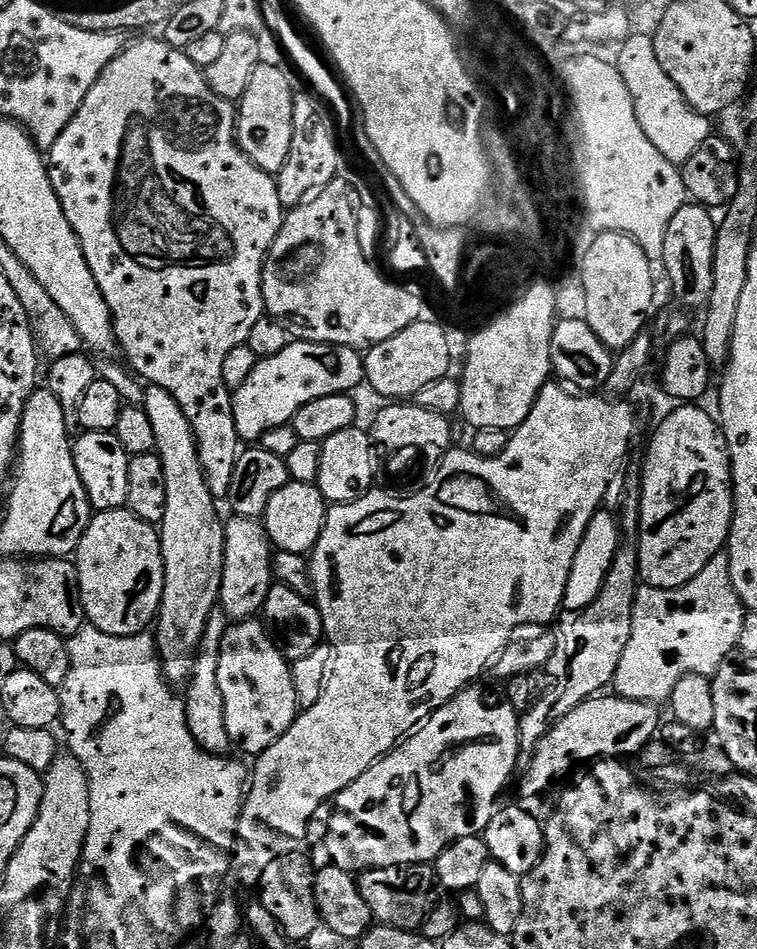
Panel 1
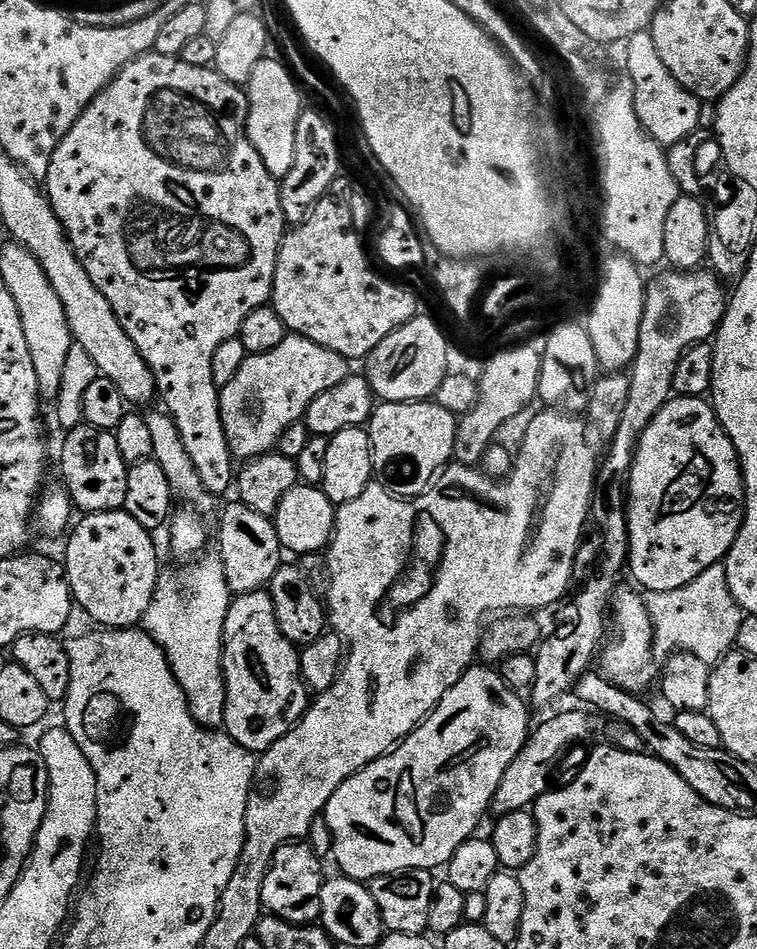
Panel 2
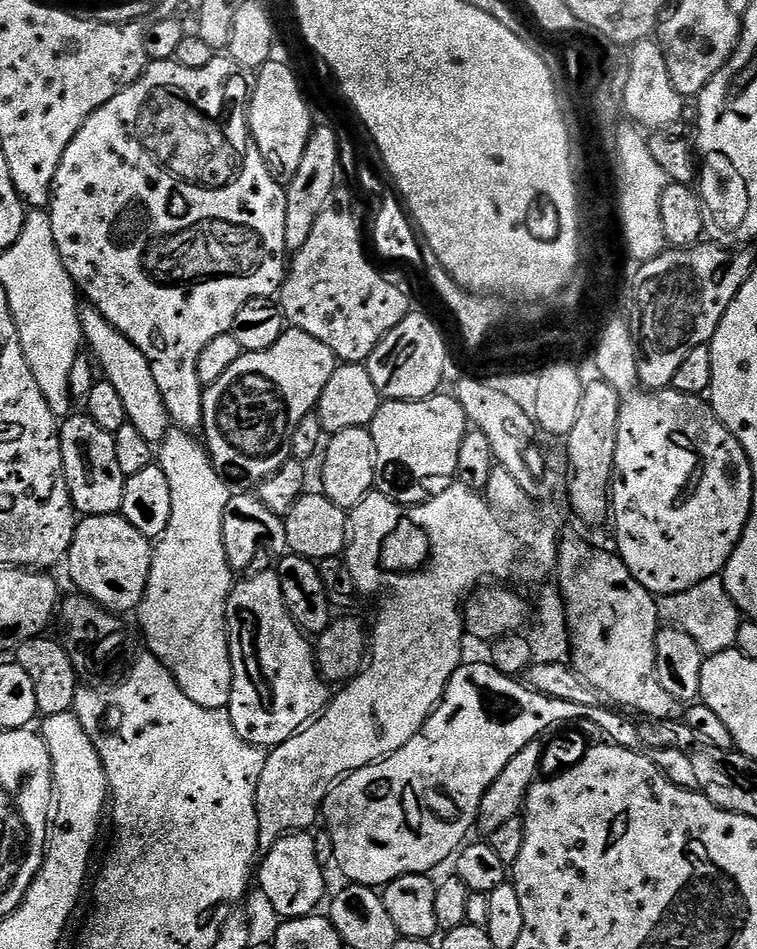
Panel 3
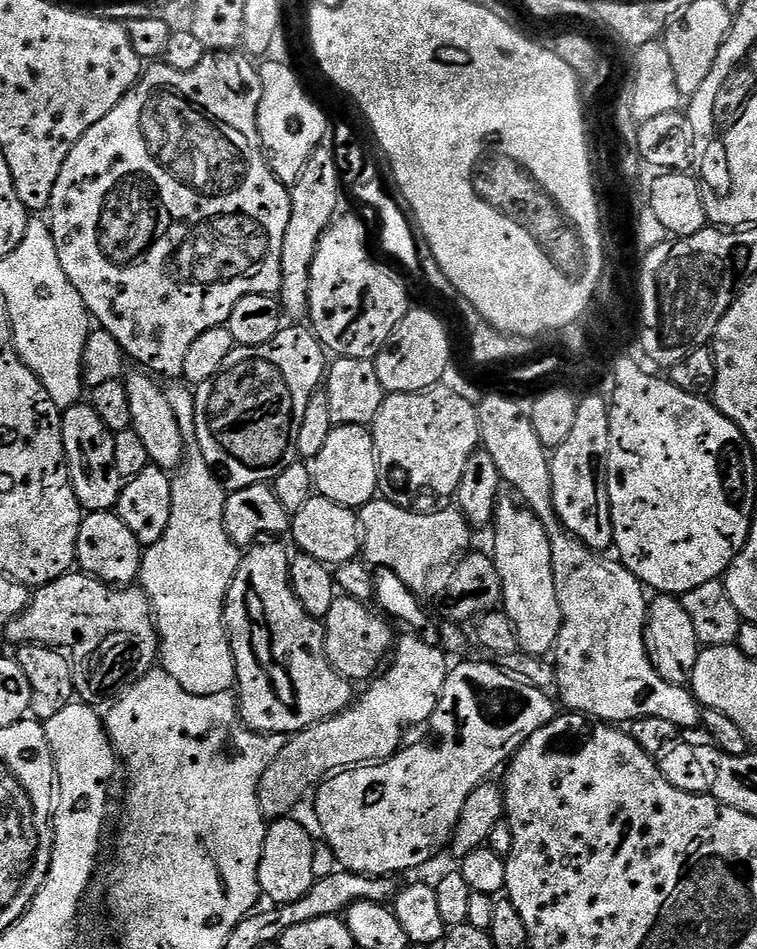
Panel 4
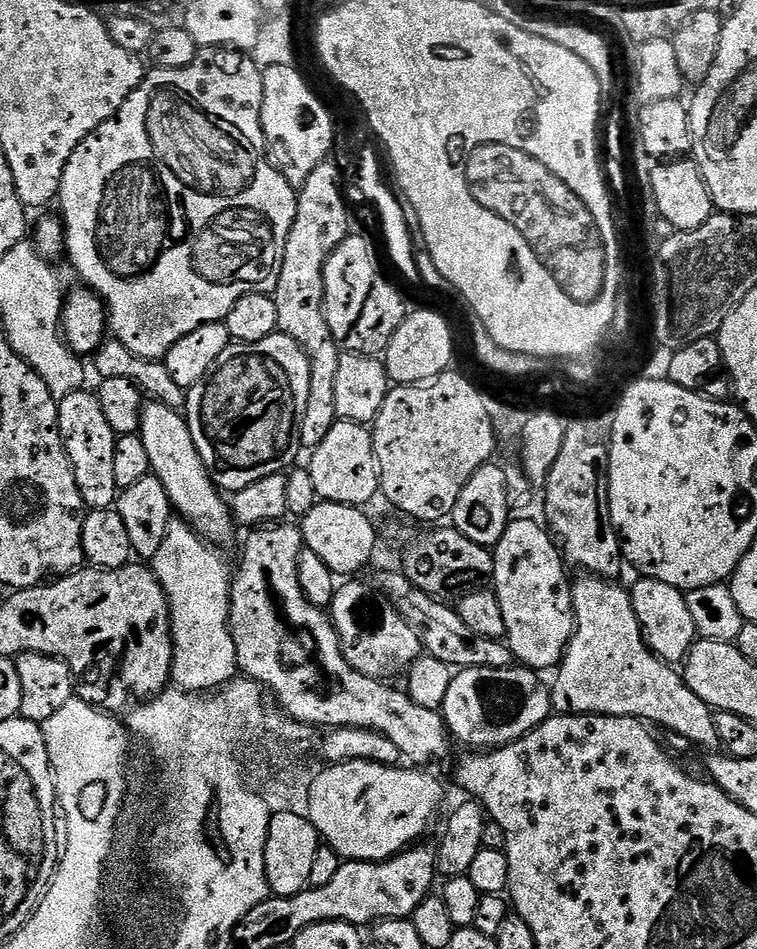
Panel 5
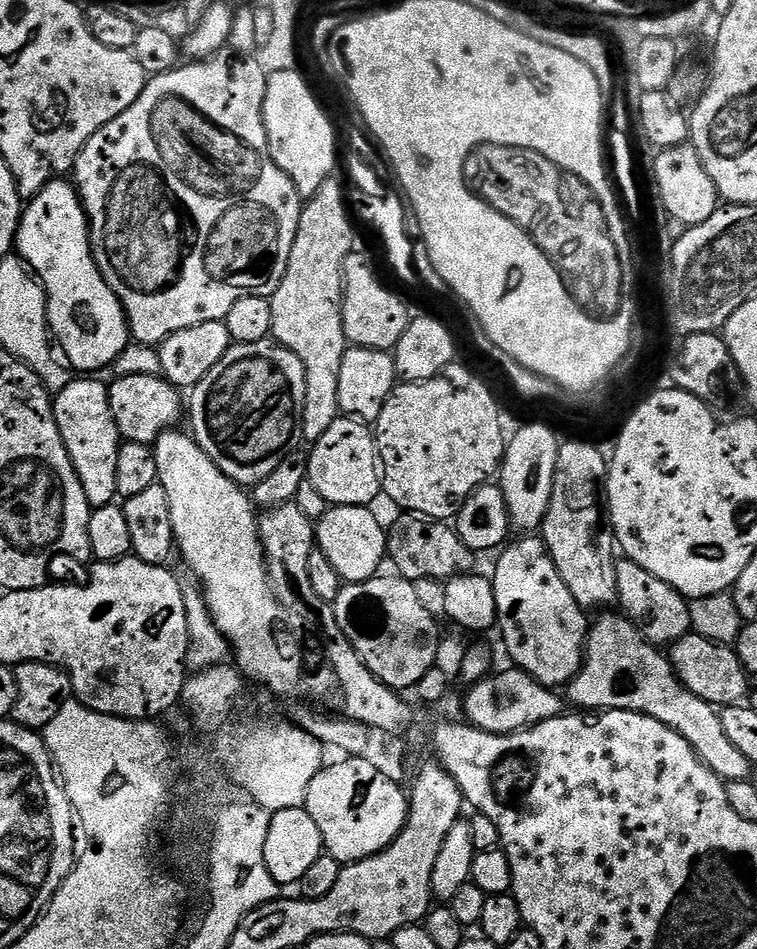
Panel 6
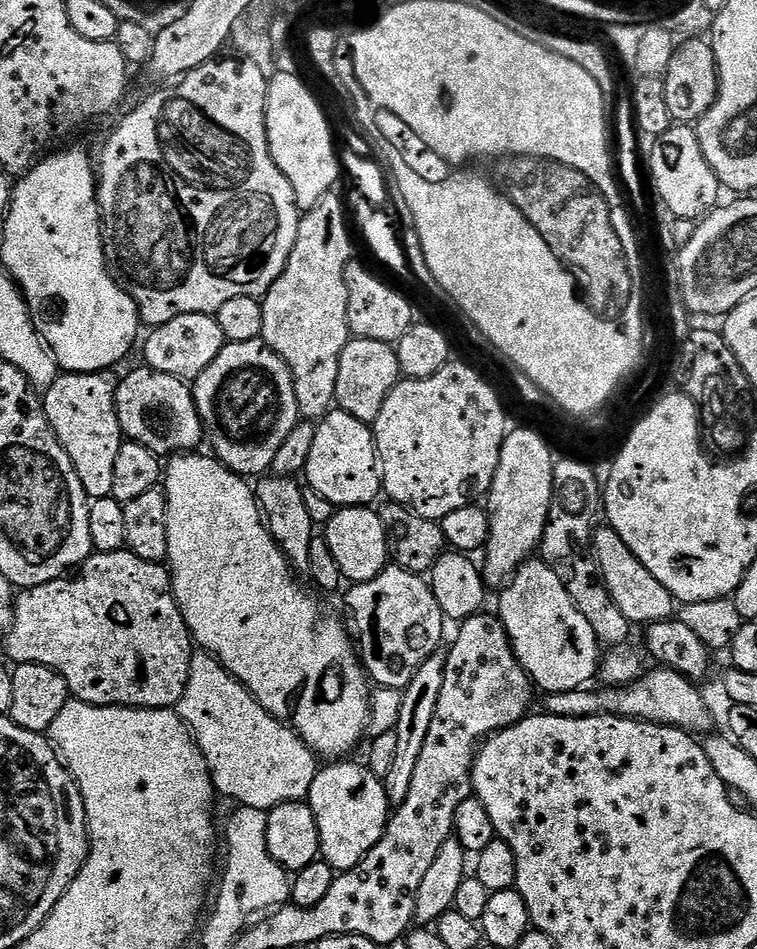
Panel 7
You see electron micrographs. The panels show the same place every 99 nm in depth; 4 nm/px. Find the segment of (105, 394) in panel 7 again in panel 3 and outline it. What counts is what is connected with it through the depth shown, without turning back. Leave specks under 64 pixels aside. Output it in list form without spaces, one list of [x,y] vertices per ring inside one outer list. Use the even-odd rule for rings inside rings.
[[[73,414],[60,424],[62,462],[72,505],[81,517],[115,516],[122,506],[122,490],[126,477],[118,467],[112,433],[102,430],[87,414]]]

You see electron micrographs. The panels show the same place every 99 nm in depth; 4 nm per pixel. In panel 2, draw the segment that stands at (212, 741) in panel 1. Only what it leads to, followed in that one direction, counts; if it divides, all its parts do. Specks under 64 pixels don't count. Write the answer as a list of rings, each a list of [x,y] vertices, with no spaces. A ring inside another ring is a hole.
[[[219,559],[203,560],[191,563],[194,565],[182,572],[166,570],[161,573],[150,610],[146,610],[144,615],[142,628],[166,654],[167,662],[187,696],[188,712],[204,728],[218,730],[224,725],[225,700],[228,693],[225,690],[223,664],[224,628],[234,596],[229,590],[224,566]]]

